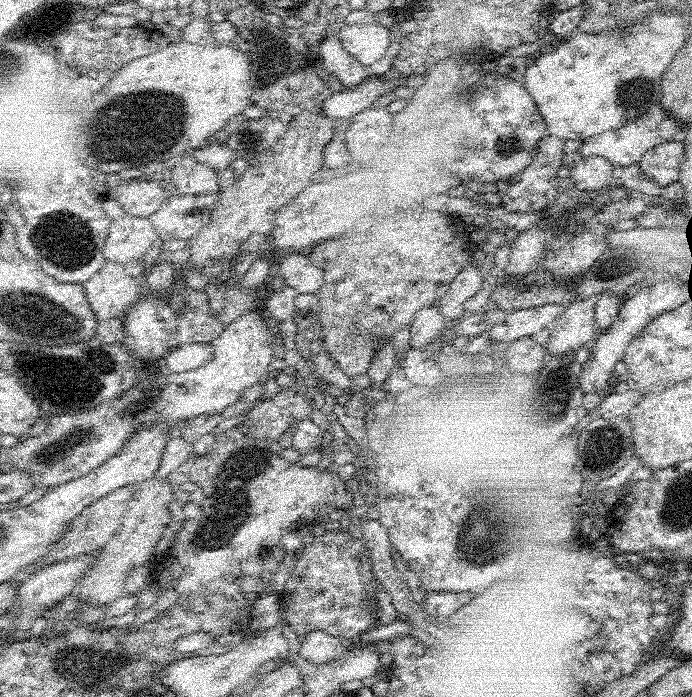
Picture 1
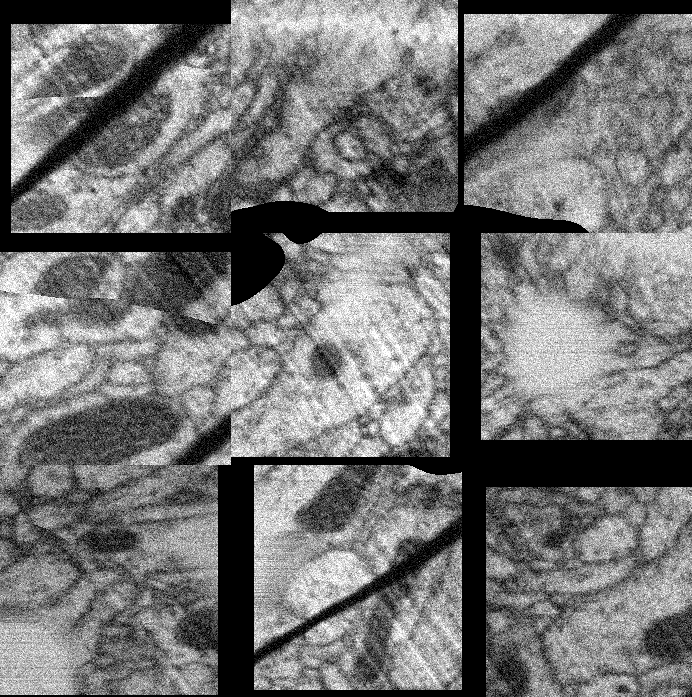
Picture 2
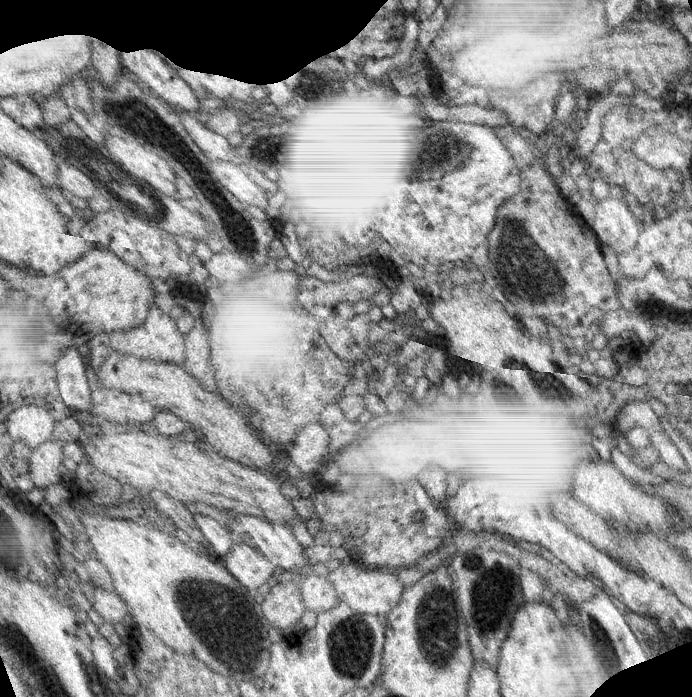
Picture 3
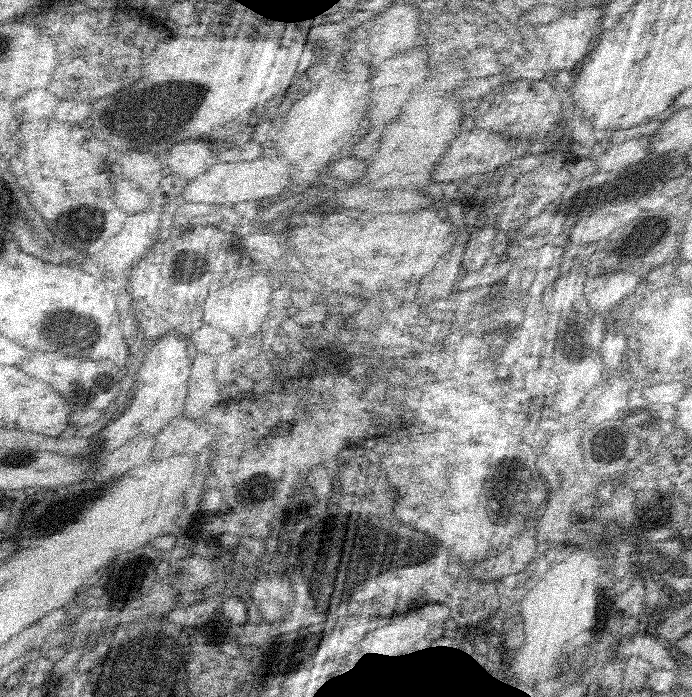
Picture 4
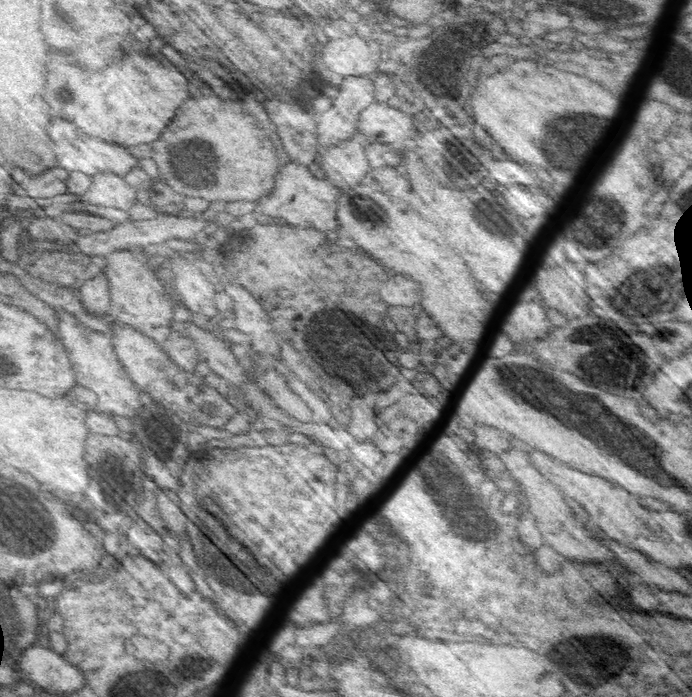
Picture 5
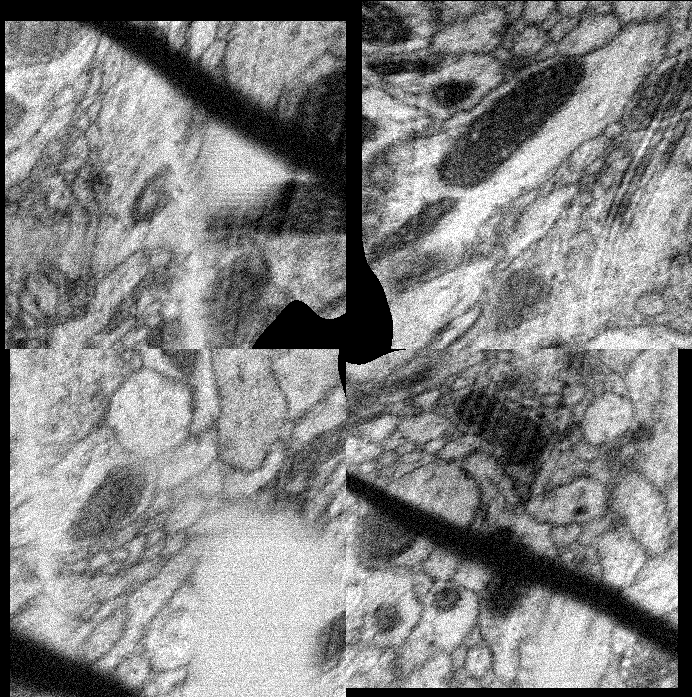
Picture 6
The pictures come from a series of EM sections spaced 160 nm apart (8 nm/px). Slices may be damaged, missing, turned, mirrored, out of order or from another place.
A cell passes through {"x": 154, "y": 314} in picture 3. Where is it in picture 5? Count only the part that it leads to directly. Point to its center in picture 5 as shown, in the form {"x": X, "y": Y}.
{"x": 307, "y": 202}

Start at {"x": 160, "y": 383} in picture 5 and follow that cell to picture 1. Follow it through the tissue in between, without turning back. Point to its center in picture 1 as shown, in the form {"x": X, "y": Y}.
{"x": 576, "y": 329}

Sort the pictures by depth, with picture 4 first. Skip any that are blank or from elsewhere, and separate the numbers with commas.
4, 3, 1, 5, 6, 2

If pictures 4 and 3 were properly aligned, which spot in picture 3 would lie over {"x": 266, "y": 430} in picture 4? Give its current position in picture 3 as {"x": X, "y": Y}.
{"x": 486, "y": 383}

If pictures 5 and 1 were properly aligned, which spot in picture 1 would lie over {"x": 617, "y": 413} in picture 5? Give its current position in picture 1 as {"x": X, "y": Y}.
{"x": 58, "y": 424}

